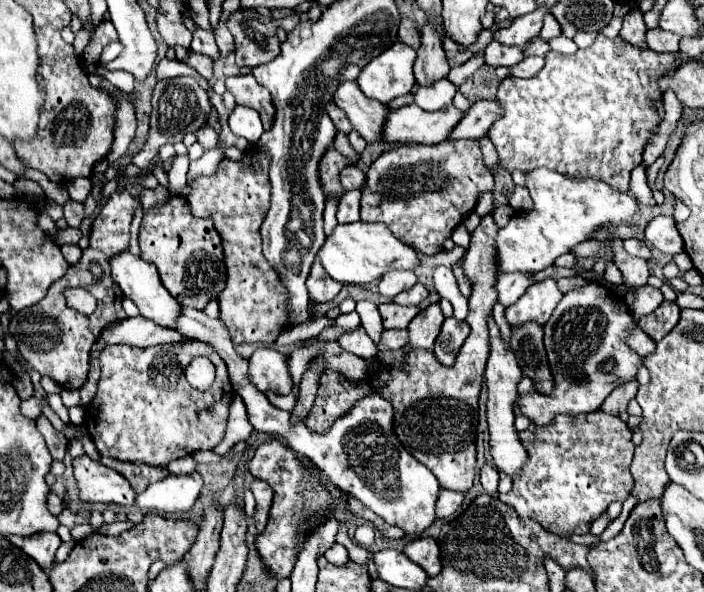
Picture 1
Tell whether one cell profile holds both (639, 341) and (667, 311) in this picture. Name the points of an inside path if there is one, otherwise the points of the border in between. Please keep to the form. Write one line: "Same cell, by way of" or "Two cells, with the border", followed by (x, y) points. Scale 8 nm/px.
Two cells, with the border (637, 325), (639, 326), (639, 329), (642, 332), (645, 332), (650, 338), (652, 338), (652, 340), (657, 341)

